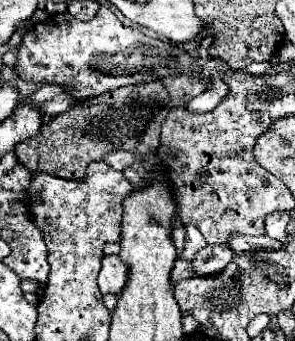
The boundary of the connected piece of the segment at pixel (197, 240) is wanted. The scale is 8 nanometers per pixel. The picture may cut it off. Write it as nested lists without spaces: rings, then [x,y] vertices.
[[[188,225],[188,227],[184,227],[184,229],[186,229],[186,239],[184,239],[184,253],[182,253],[182,259],[192,261],[192,257],[196,257],[196,253],[198,253],[200,249],[204,249],[206,241],[204,241],[202,233],[200,233],[196,227]]]

